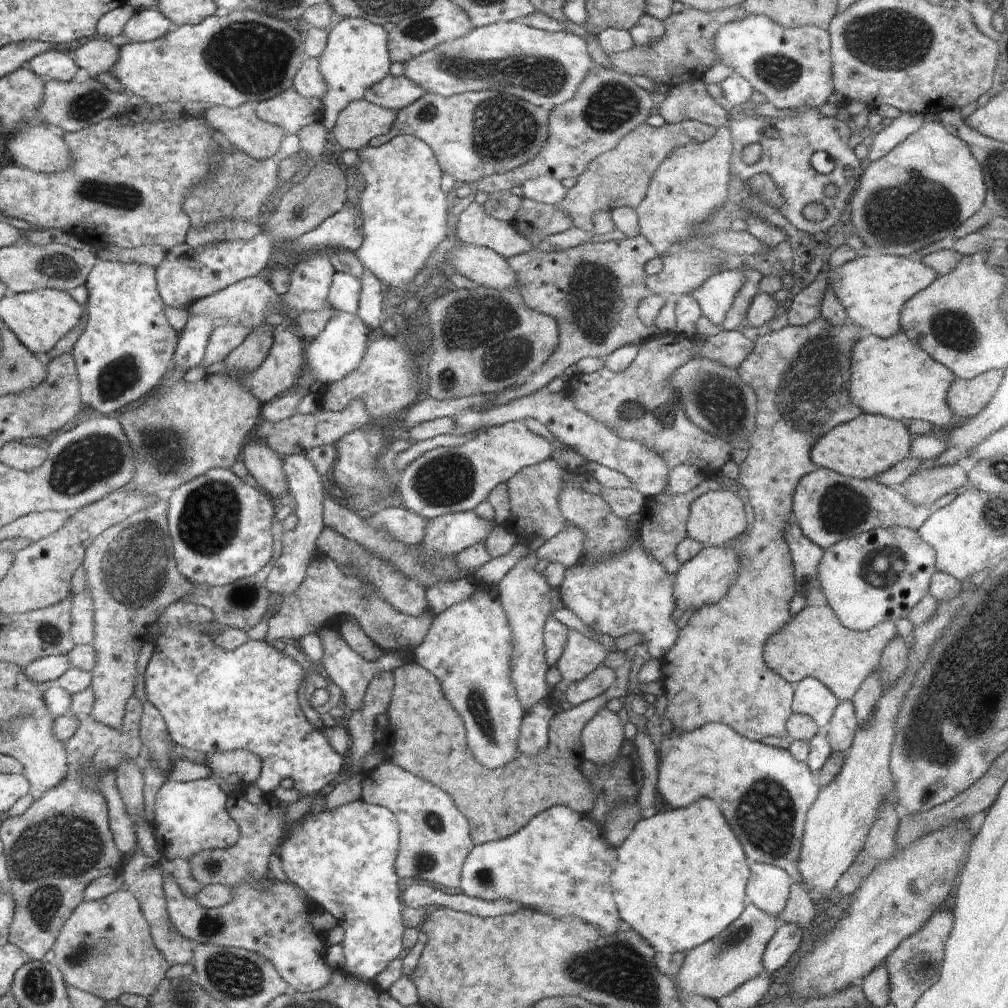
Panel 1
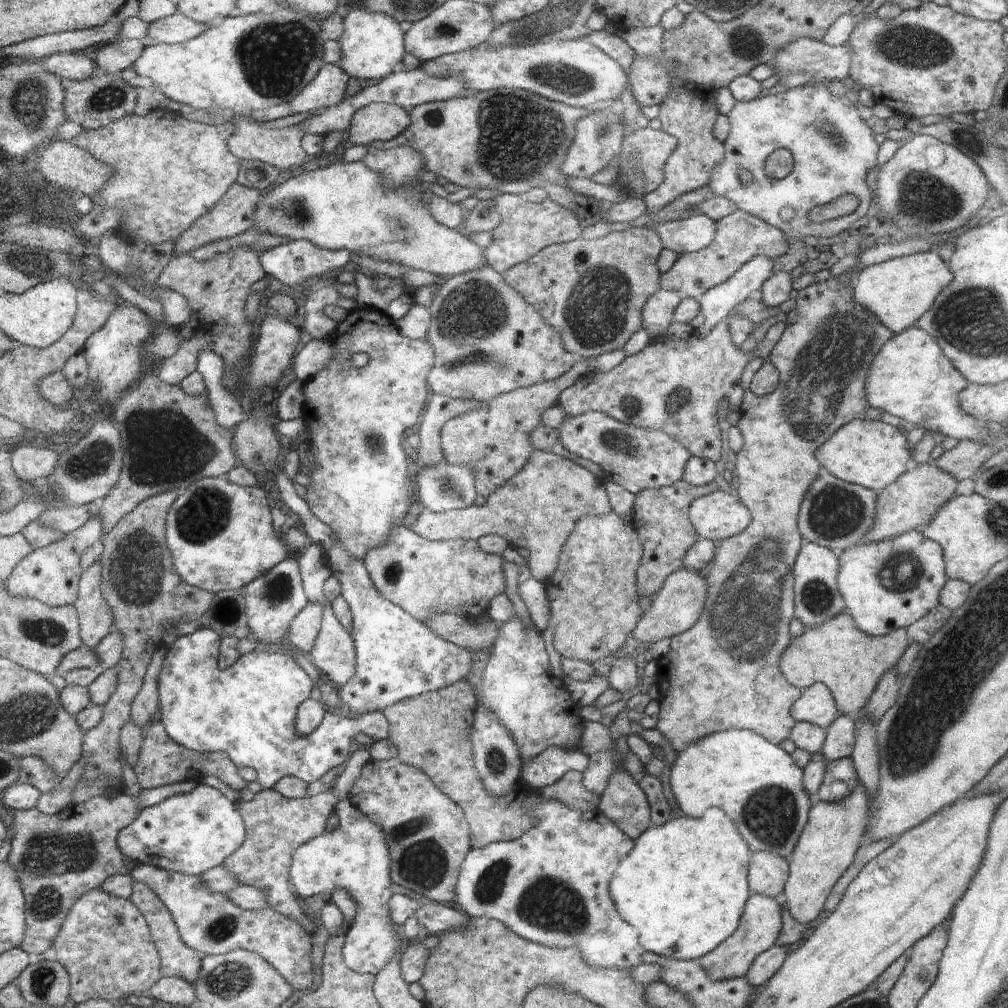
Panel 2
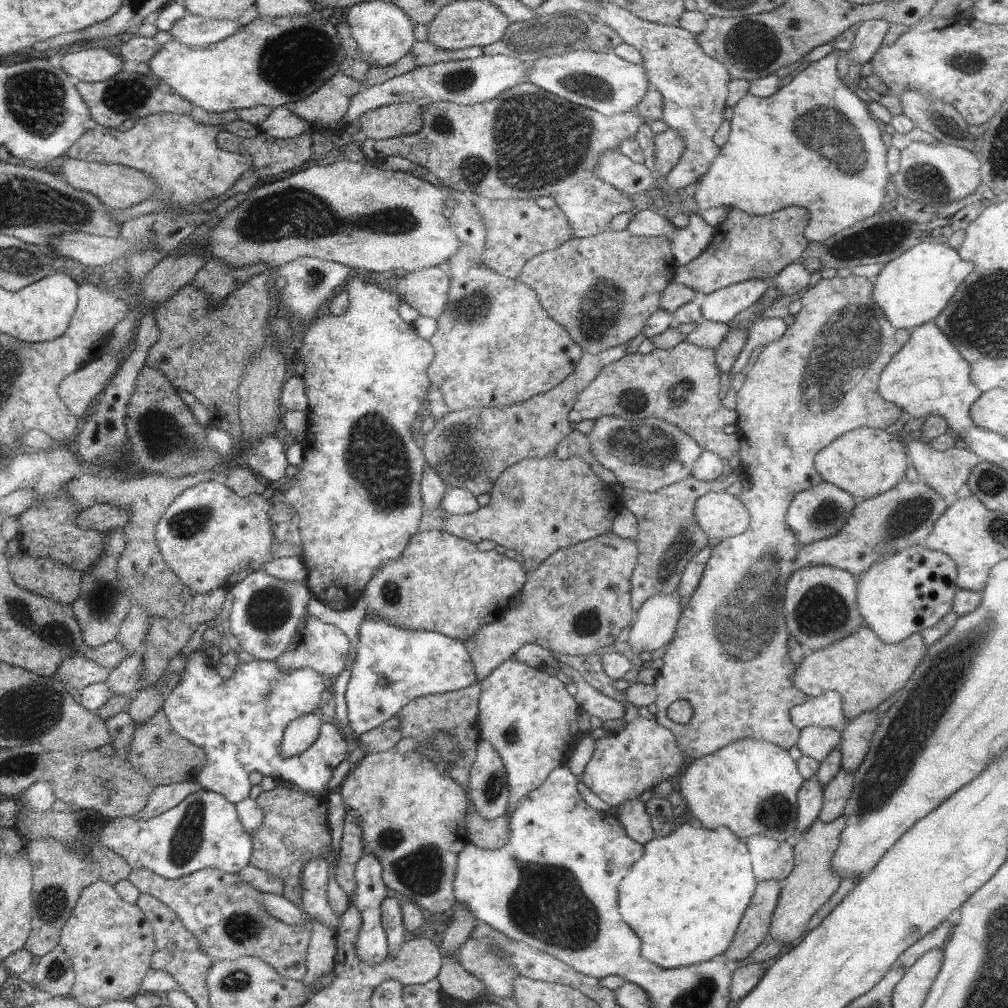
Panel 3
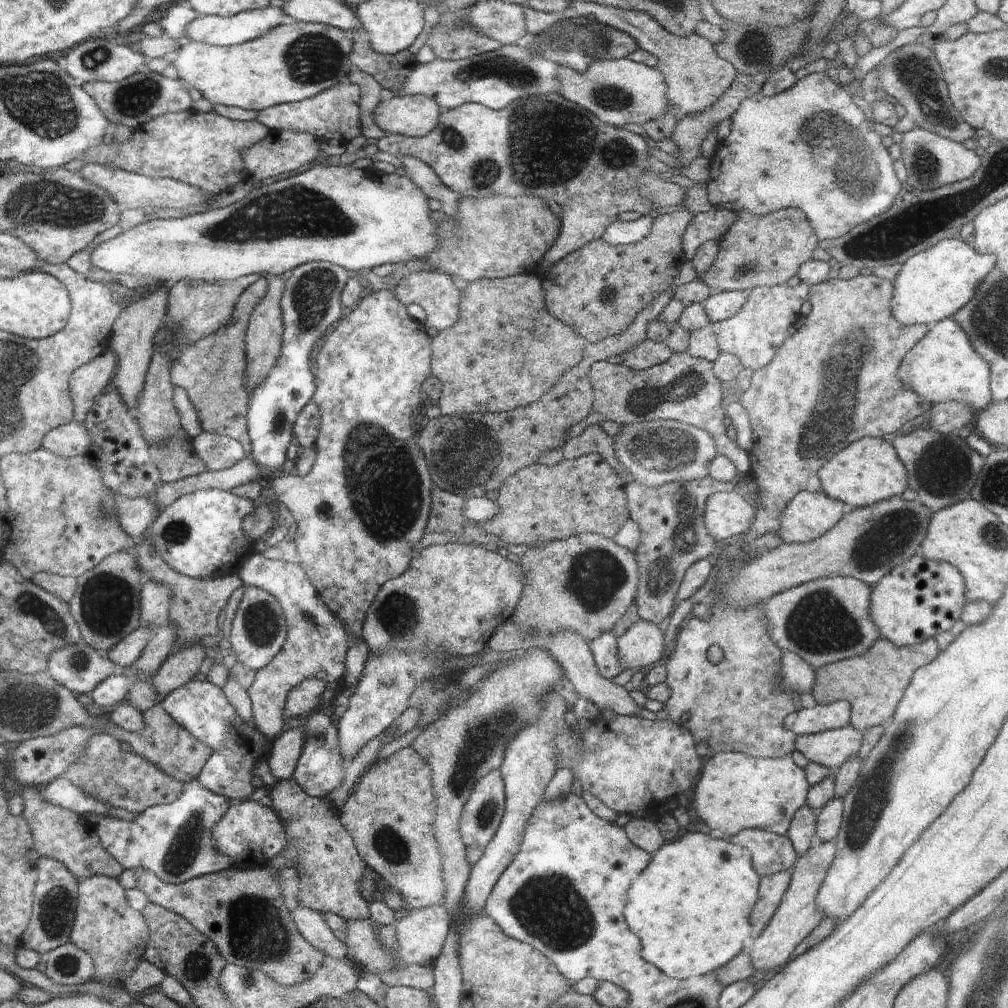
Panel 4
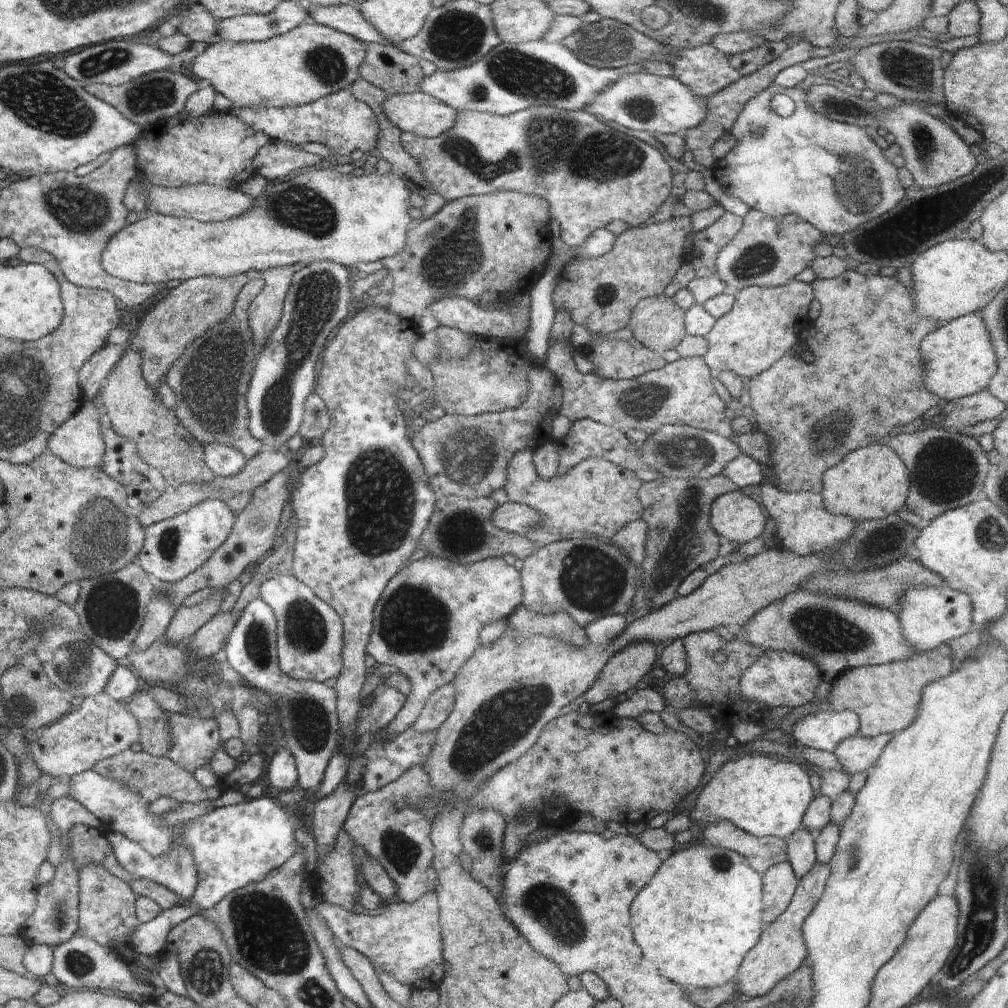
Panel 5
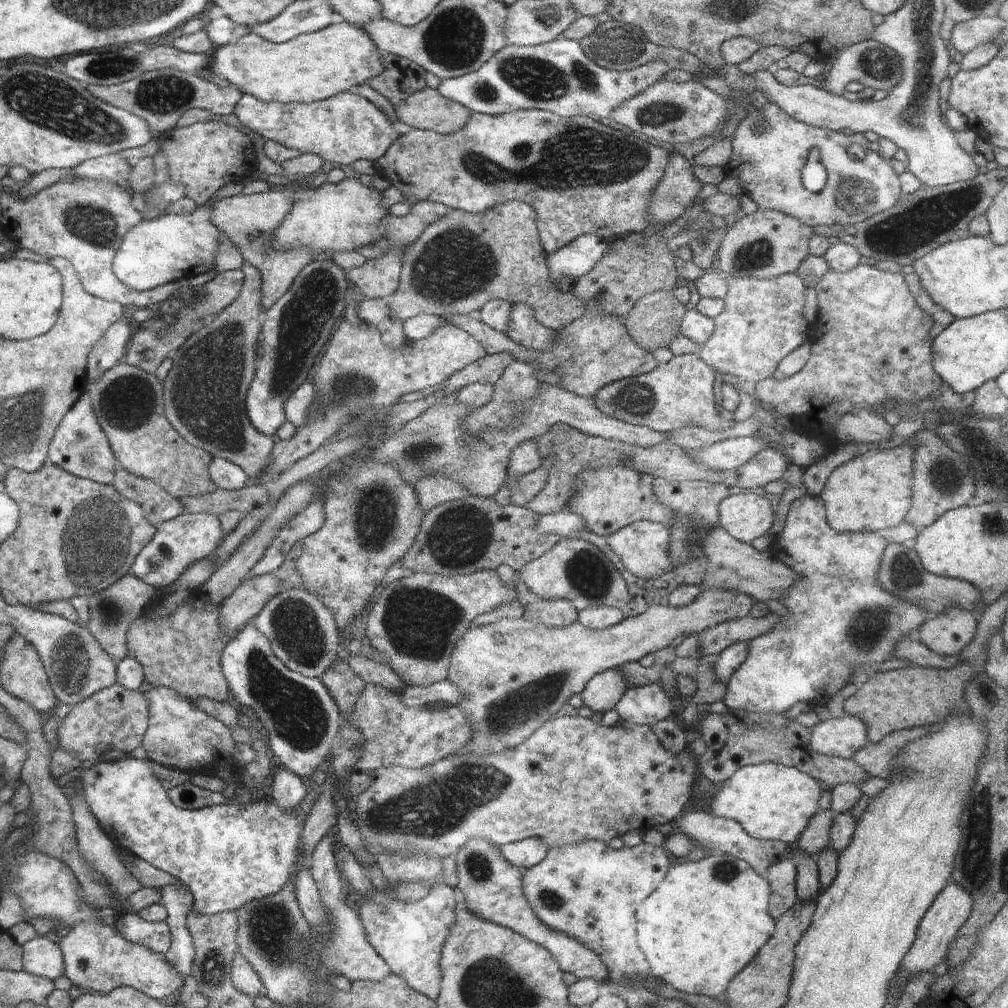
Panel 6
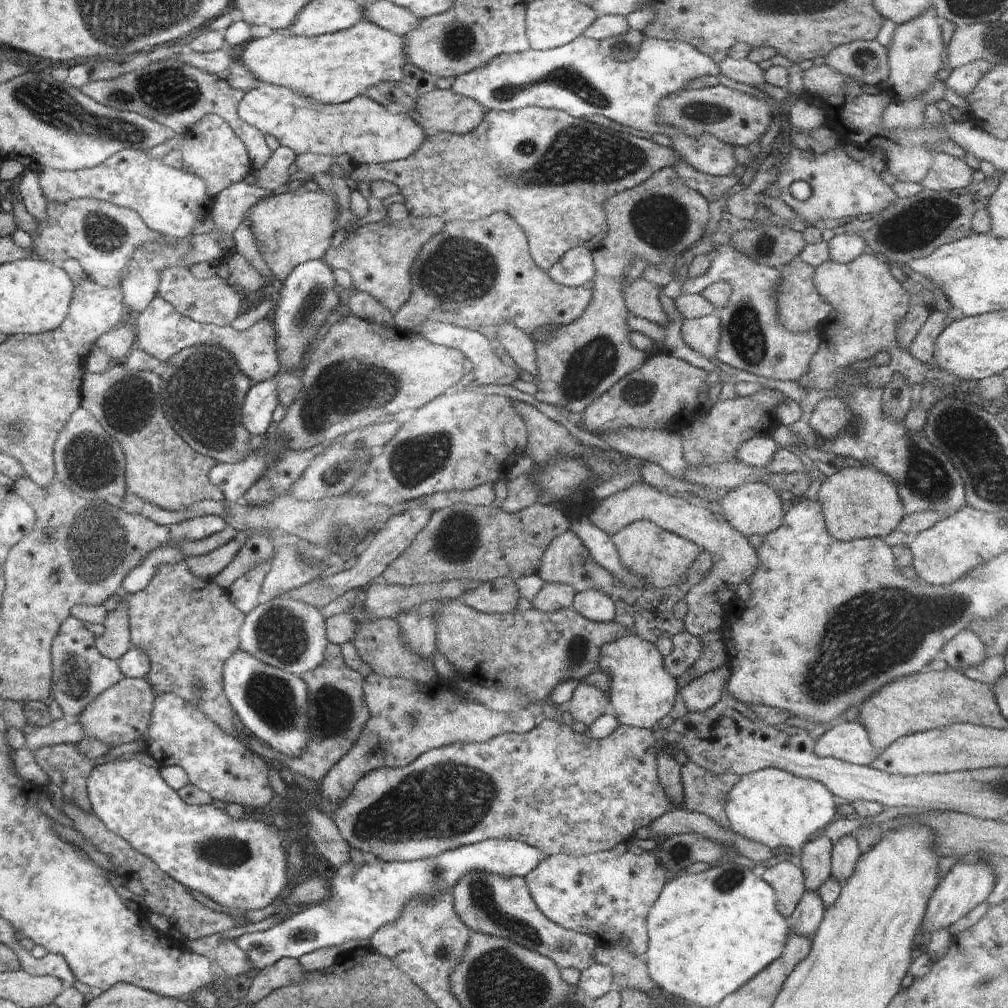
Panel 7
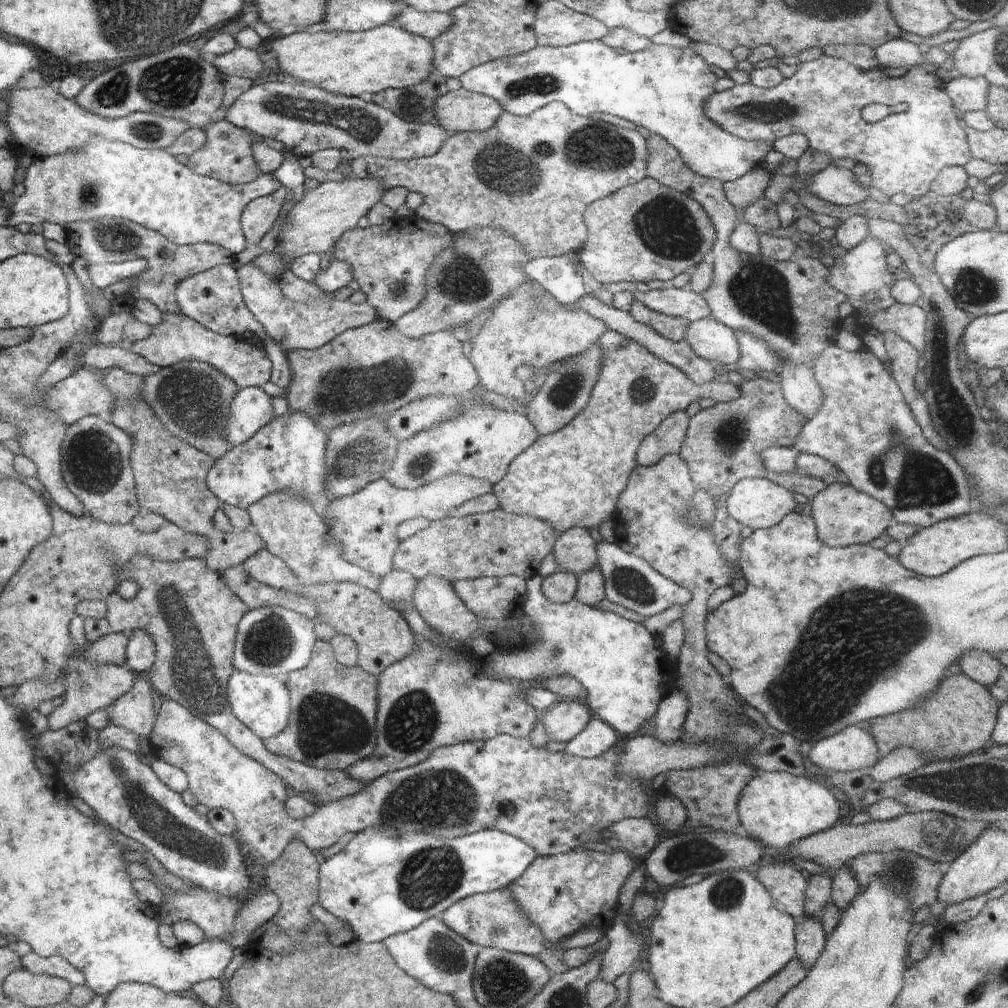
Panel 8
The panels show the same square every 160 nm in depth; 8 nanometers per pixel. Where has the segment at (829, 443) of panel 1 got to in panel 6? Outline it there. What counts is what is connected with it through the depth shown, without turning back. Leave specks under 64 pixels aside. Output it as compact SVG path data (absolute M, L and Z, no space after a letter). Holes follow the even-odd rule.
M910 438L890 450L868 450L836 468L821 493L828 525L835 532L872 532L904 521L912 507L914 444Z

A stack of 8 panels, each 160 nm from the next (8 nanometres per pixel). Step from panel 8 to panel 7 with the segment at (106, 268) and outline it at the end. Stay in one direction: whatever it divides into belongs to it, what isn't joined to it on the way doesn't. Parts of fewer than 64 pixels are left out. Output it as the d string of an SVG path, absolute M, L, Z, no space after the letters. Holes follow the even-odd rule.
M174 265L166 267L161 272L158 296L166 300L182 316L202 324L213 324L219 327L230 326L230 322L242 314L240 311L242 296L234 290L230 283L218 275L207 279L198 279L186 266Z

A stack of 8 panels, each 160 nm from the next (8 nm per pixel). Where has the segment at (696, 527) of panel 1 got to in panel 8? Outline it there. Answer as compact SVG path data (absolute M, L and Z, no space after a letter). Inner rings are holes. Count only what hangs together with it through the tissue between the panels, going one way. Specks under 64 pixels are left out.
M766 477L740 479L727 495L727 514L737 520L743 527L752 530L767 529L778 524L788 513L796 510L795 496L784 487Z

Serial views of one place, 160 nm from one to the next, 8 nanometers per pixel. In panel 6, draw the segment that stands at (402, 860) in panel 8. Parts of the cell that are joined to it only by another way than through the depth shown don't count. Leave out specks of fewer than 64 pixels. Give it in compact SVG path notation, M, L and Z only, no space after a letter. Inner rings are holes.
M532 836L518 842L504 844L497 847L503 858L506 858L510 865L520 870L526 870L540 864L548 852L546 842L538 836Z

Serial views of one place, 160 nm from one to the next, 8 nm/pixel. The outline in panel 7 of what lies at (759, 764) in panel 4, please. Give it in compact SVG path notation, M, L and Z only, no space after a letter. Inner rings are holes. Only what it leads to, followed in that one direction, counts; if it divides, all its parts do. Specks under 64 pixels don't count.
M768 767L740 776L740 780L727 794L725 813L729 827L734 832L771 849L786 846L795 858L814 832L833 822L838 804L838 798L820 781Z

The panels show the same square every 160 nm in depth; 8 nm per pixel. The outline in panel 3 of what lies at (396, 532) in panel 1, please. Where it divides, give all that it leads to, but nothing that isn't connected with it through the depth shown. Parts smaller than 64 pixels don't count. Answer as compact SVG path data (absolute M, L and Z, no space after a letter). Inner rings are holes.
M548 455L542 458L529 458L521 460L511 467L508 467L493 484L493 490L490 493L490 501L486 506L478 507L476 512L468 515L448 515L442 513L444 532L457 536L458 538L466 539L467 541L474 542L475 544L483 541L484 539L491 540L504 546L507 549L514 549L518 554L522 554L524 557L523 566L526 569L538 568L551 554L554 554L557 550L575 545L576 543L594 538L596 535L607 533L613 528L613 520L622 508L622 500L613 491L611 485L607 485L590 467L589 464L582 457L566 457L559 459L554 455Z

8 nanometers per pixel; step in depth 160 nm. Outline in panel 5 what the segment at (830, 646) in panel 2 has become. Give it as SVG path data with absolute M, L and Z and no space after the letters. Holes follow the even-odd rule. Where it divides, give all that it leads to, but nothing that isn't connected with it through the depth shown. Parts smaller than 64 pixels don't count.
M948 643L939 644L929 651L912 653L909 657L896 659L881 665L864 665L847 670L831 683L832 689L827 695L832 711L851 710L859 716L858 734L873 737L888 733L895 735L902 732L910 723L913 723L918 712L923 688L932 681L949 675L954 670L951 659L951 648Z

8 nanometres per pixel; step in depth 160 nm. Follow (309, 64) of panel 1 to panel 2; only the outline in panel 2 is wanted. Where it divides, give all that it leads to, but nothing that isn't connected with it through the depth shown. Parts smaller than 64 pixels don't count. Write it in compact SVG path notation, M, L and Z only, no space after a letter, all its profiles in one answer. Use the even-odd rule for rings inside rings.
M326 63L318 75L289 102L292 113L312 112L332 107L344 96L349 76L338 64Z

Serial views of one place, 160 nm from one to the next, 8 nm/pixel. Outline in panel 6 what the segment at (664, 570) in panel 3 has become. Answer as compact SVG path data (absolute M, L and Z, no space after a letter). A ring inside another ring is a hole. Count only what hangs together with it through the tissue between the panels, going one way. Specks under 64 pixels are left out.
M662 478L654 480L654 486L654 496L676 512L676 518L674 518L676 522L669 528L672 542L668 550L670 564L676 569L682 564L696 560L698 556L703 556L704 538L700 536L704 536L706 529L710 534L712 530L716 530L716 526L719 526L719 505L722 500L731 496L730 490L722 484L710 484L706 481L670 482Z

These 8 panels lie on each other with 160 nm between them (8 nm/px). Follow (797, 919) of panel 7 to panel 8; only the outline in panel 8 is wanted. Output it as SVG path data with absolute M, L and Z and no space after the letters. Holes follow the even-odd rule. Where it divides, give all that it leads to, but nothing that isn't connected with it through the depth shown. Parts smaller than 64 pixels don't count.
M803 915L796 922L797 925L794 929L794 936L796 936L795 956L809 969L825 947L826 934L820 917Z

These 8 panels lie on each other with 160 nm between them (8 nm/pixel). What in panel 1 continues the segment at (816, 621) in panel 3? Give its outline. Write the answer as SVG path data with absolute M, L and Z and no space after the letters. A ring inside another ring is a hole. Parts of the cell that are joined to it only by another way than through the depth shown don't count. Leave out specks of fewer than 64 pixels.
M794 520L789 522L783 536L790 547L793 558L796 593L803 592L806 597L810 592L821 591L817 577L817 566L824 551L802 532Z

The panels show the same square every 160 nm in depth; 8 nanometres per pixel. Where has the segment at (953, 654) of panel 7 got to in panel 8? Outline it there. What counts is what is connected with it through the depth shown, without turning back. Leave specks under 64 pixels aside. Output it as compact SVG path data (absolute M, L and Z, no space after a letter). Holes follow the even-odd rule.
M970 650L970 652L964 652L958 658L958 668L968 678L975 680L988 689L994 681L997 682L1002 664L989 652Z

